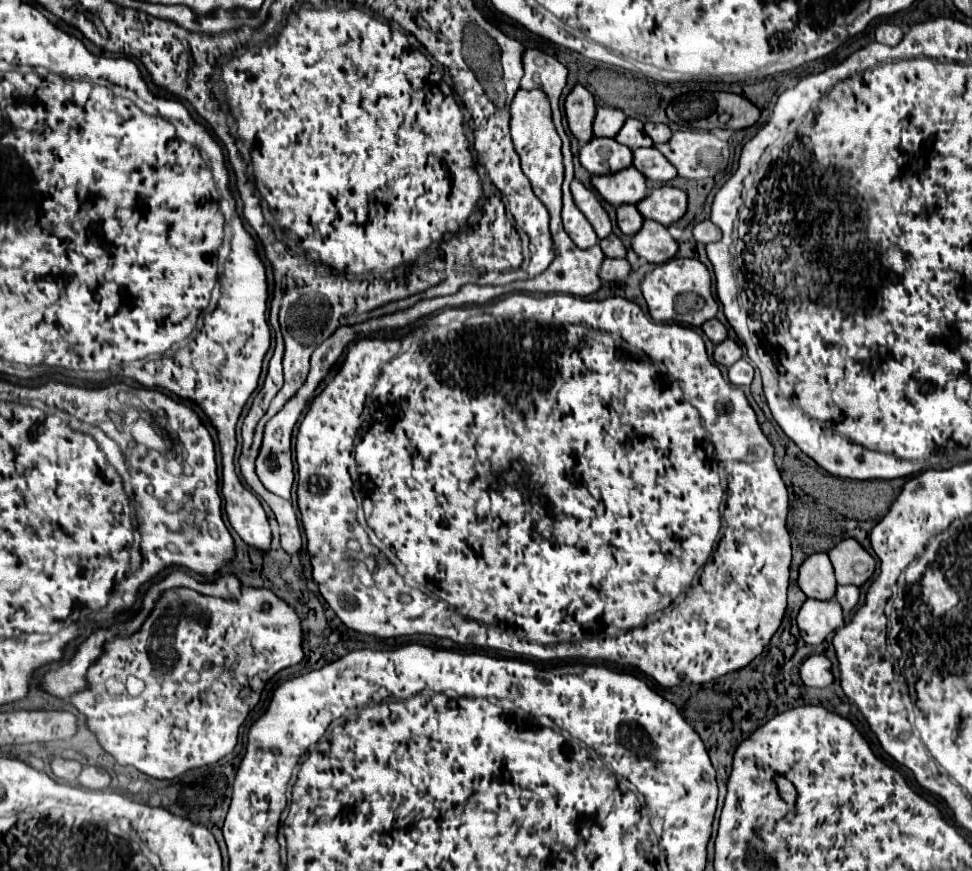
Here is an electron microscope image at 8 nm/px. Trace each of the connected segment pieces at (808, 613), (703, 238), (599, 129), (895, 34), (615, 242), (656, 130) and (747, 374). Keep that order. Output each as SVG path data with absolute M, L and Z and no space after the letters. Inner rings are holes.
M806 598L798 612L800 636L806 644L822 644L834 630L844 626L844 616L840 604L832 600Z
M702 220L702 222L694 224L692 234L694 234L694 238L696 238L698 242L702 242L702 244L710 244L710 242L720 240L720 230L718 230L710 220Z
M598 108L594 116L594 124L592 124L594 136L614 138L614 132L618 132L618 128L622 128L624 122L626 122L626 114L622 110Z
M882 24L876 30L876 42L886 44L886 46L894 46L902 40L902 30L894 24Z
M614 234L602 238L598 244L600 244L600 248L602 248L602 252L604 252L606 258L624 258L626 256L626 250L624 250L620 238L614 236Z
M646 122L646 124L644 124L644 130L646 130L646 134L652 138L654 144L666 142L666 140L672 136L672 130L670 130L666 124L652 124L652 122Z
M738 360L736 364L732 364L728 368L728 380L734 386L750 386L752 384L752 378L754 378L754 368L746 360Z

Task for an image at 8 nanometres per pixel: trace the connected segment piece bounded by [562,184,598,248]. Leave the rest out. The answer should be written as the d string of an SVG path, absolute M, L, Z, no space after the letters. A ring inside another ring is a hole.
M562 184L562 224L566 234L578 248L590 248L598 242L594 230L590 228L590 222L586 222L582 212L578 212L578 208L574 206L570 186L566 184Z

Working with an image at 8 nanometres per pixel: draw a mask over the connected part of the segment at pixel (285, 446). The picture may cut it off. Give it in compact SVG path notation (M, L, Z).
M262 440L256 458L256 474L264 488L282 498L290 498L292 480L295 479L290 444L292 440Z

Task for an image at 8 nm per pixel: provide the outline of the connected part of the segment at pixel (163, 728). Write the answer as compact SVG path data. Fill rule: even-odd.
M242 586L240 596L234 600L222 600L216 596L204 596L198 594L190 588L170 588L164 590L158 604L152 608L150 616L144 620L144 624L140 626L138 632L134 632L134 636L116 636L114 640L108 640L104 644L104 654L90 664L88 674L86 674L86 688L78 694L70 696L70 704L86 718L86 726L88 730L96 736L98 744L102 746L104 752L108 752L120 766L132 766L138 772L154 778L154 780L174 780L178 776L182 776L184 772L192 770L192 768L202 768L202 766L212 766L218 760L222 760L226 754L230 754L234 750L238 742L239 728L242 722L246 720L248 712L258 704L260 694L266 686L266 682L280 672L282 668L294 666L298 662L304 660L304 650L302 650L302 642L304 642L304 632L300 626L300 616L296 614L296 610L292 606L288 606L282 598L278 598L272 590L268 588L254 588L254 586ZM196 670L200 674L198 682L188 682L184 678L186 672Z

